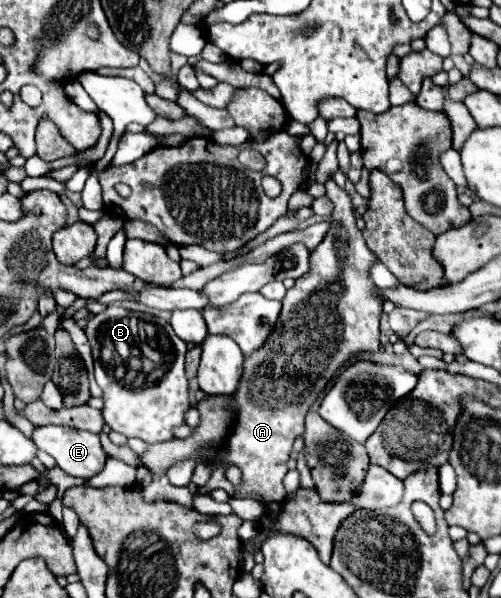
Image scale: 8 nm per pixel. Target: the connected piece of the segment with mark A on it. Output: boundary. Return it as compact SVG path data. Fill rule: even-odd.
M333 180L325 184L327 198L335 204L333 220L323 242L309 256L309 272L295 280L295 286L287 290L283 298L283 310L279 322L271 338L267 338L267 346L263 350L245 358L243 378L235 392L239 402L239 416L229 442L227 460L241 468L243 482L231 484L223 468L217 466L209 478L209 482L197 488L197 494L209 494L215 488L223 488L231 498L253 498L259 502L281 502L285 498L283 476L287 474L287 460L293 448L293 440L305 432L305 416L311 404L317 400L321 390L331 382L335 372L353 356L361 352L377 352L379 350L379 318L383 312L383 298L379 296L379 288L373 284L369 276L369 268L379 258L367 248L361 230L355 224L355 214L351 206L351 198L343 188L339 188Z

